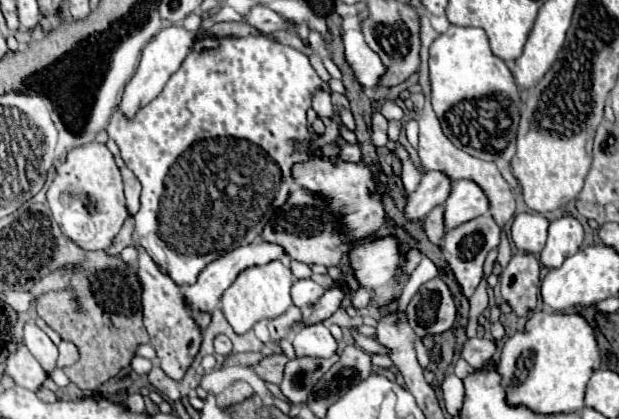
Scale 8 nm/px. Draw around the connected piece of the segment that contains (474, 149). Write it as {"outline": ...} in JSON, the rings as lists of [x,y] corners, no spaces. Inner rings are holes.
{"outline":[[[451,24],[429,50],[431,102],[443,134],[463,152],[481,160],[511,160],[515,156],[515,104],[517,118],[521,92],[507,64],[497,58],[481,28]]]}

